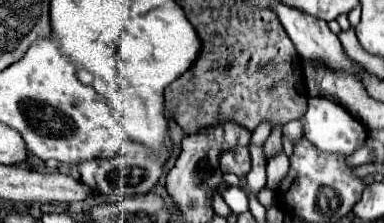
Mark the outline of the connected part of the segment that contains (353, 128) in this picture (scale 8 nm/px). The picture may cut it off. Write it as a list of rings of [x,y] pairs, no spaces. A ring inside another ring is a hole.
[[[308,98],[308,110],[300,122],[302,122],[304,138],[310,138],[310,142],[316,148],[320,148],[322,152],[330,152],[330,154],[348,156],[354,150],[358,150],[368,138],[366,128],[356,118],[352,118],[348,110],[344,110],[336,102],[330,102],[328,98]]]

